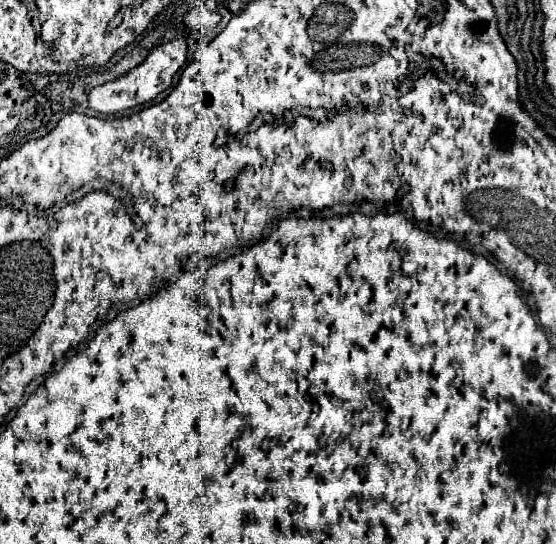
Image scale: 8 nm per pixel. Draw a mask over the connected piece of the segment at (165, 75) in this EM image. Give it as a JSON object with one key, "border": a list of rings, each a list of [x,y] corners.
{"border":[[[172,39],[168,43],[162,43],[162,45],[154,47],[148,53],[148,57],[140,65],[130,69],[126,75],[114,79],[110,83],[104,83],[100,87],[94,87],[88,95],[88,107],[102,115],[112,115],[112,113],[148,103],[172,85],[172,77],[184,65],[184,61],[186,61],[186,41],[184,39]]]}

